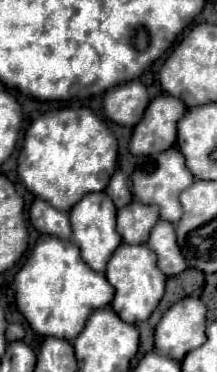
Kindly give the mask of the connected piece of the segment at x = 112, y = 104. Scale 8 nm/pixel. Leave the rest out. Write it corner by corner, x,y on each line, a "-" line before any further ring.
133,79
105,93
103,111
113,123
133,127
141,121
147,103
149,103
149,95
145,85
139,79

